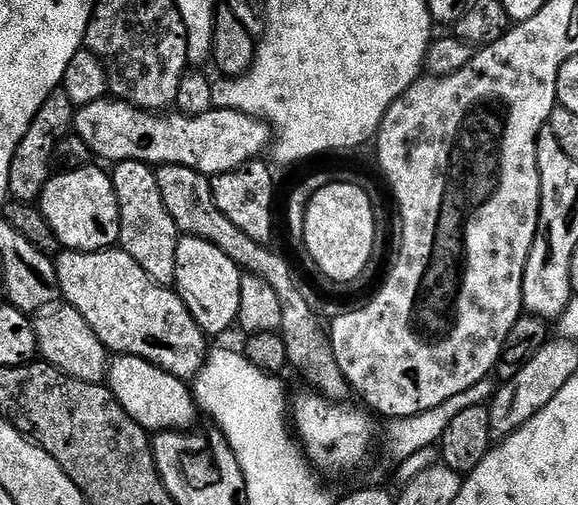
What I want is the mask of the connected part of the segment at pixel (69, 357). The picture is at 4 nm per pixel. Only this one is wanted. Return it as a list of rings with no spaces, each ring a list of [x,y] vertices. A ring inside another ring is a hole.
[[[68,304],[45,306],[32,315],[33,331],[37,337],[37,349],[40,357],[50,366],[61,370],[68,378],[78,378],[84,382],[98,384],[106,381],[111,361],[110,351],[95,336],[91,324],[79,316],[79,312]]]

